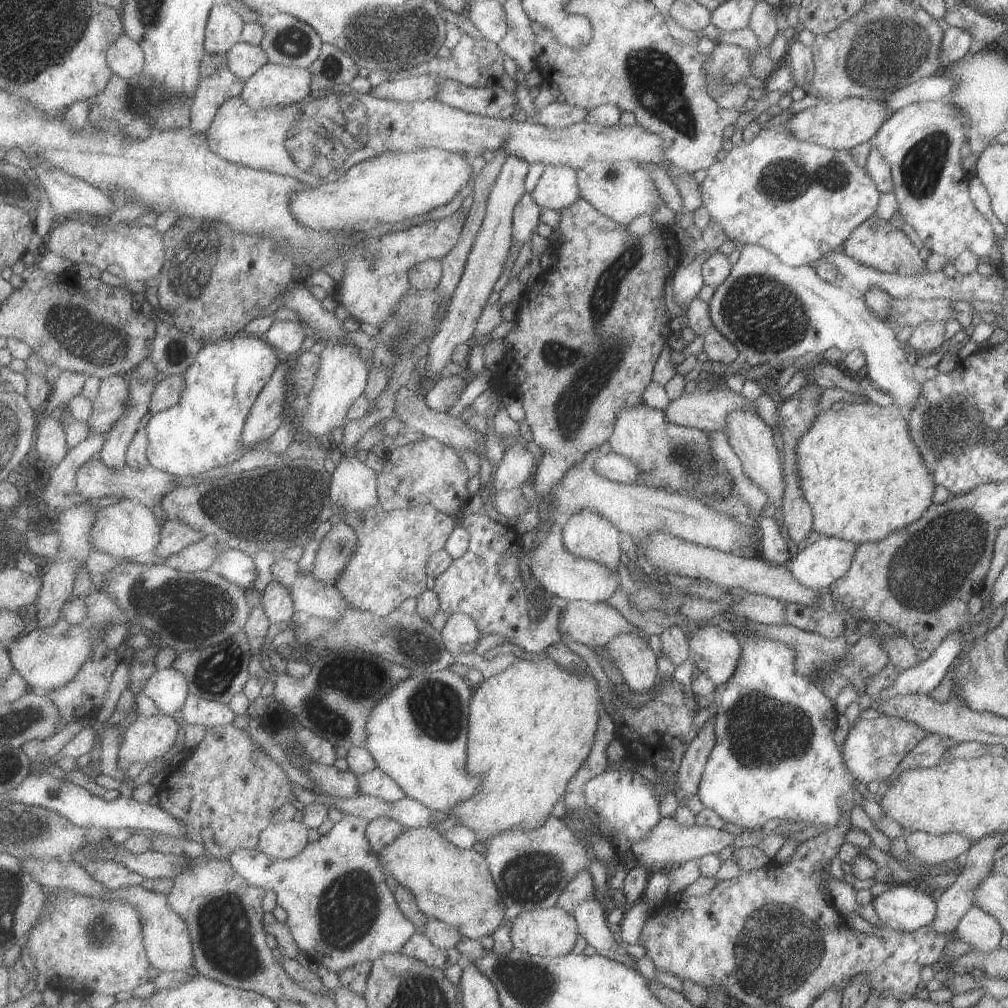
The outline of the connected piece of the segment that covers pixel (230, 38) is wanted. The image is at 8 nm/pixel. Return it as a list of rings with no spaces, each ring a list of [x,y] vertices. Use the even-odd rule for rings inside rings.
[[[228,3],[216,5],[210,18],[207,50],[211,54],[228,55],[243,41],[246,20]]]

